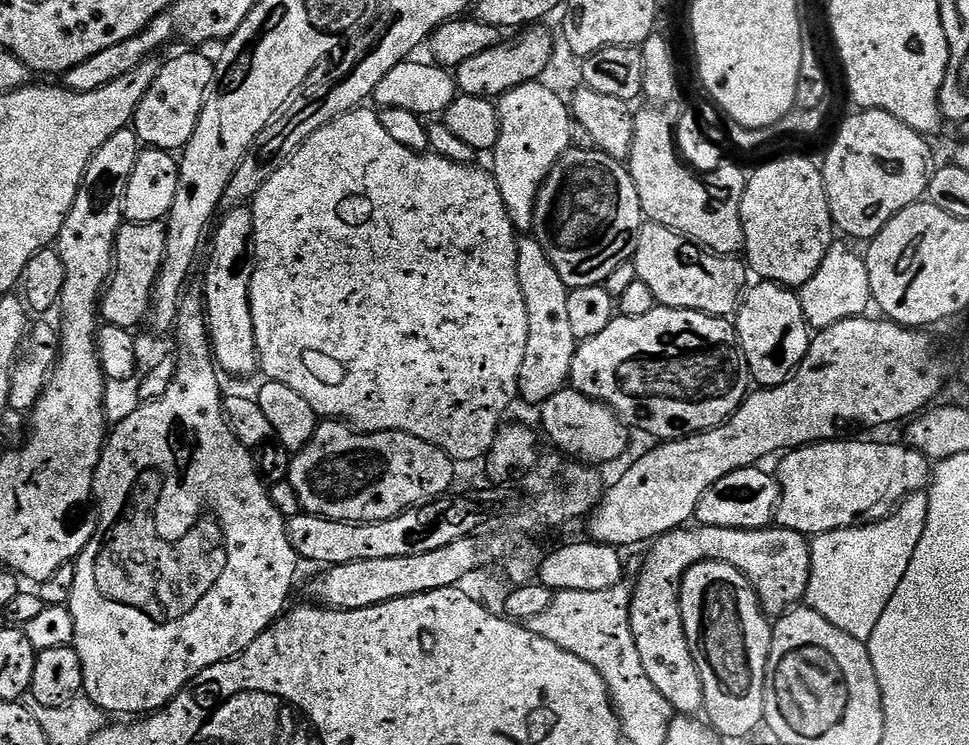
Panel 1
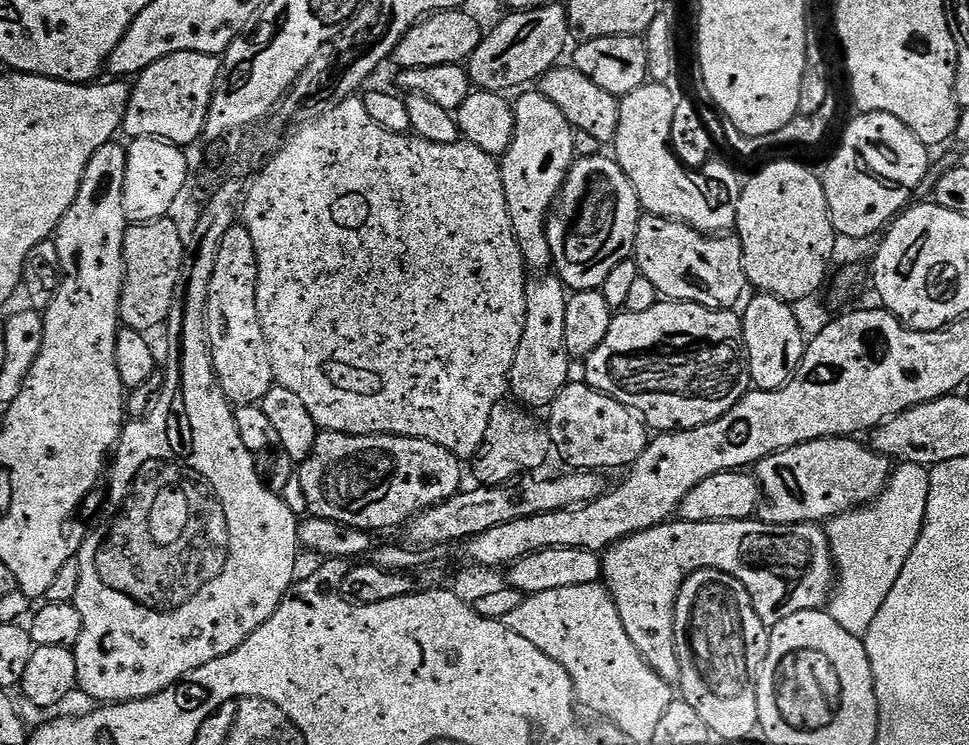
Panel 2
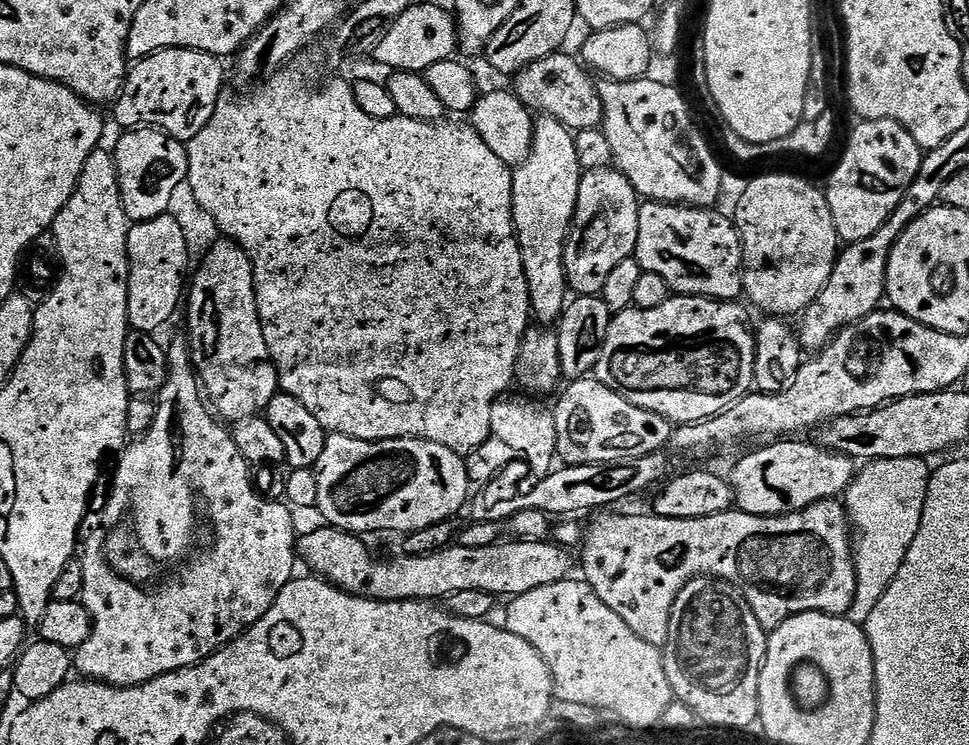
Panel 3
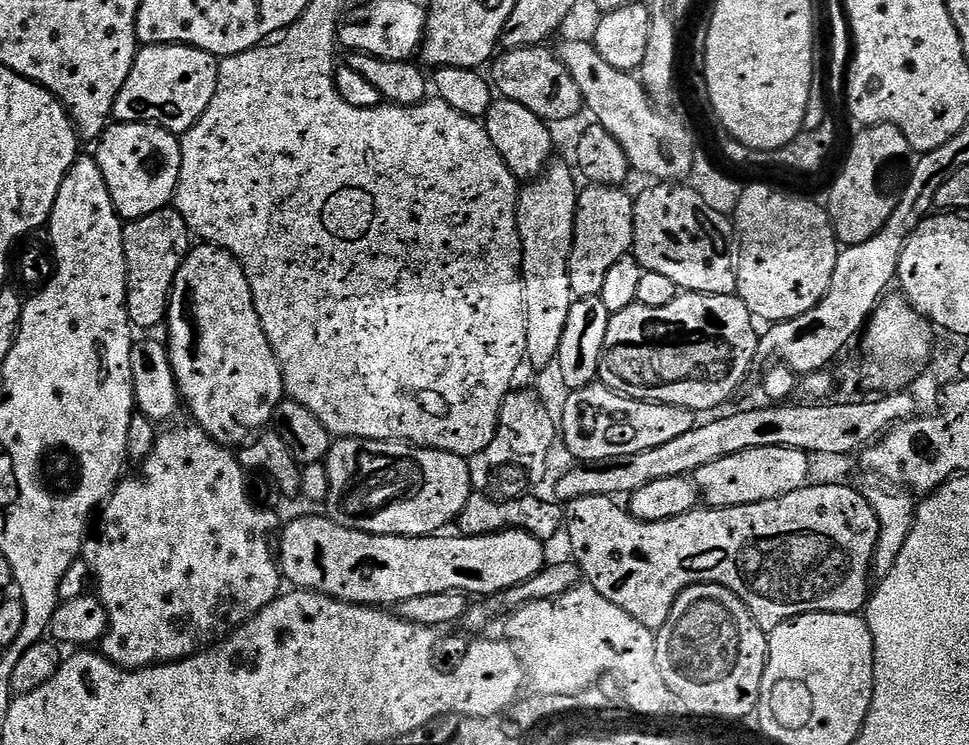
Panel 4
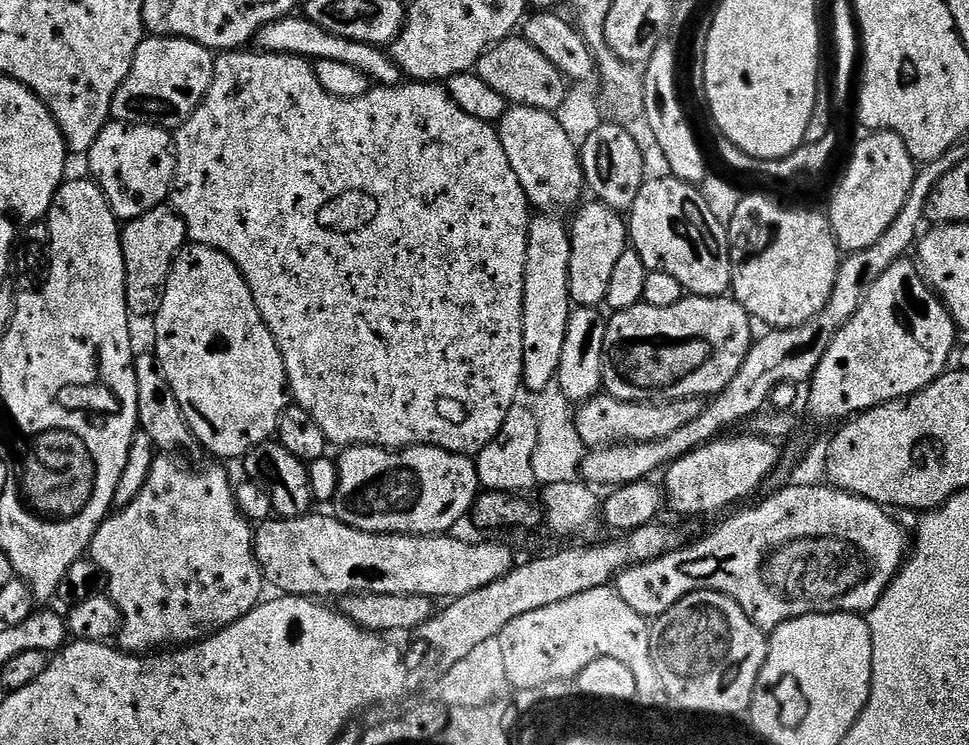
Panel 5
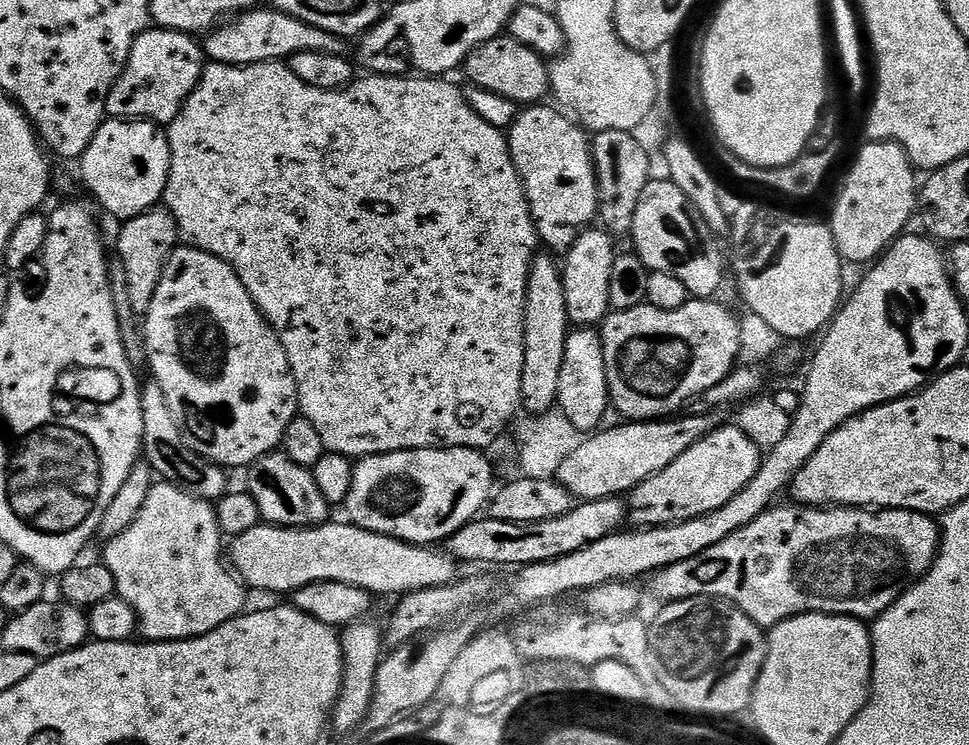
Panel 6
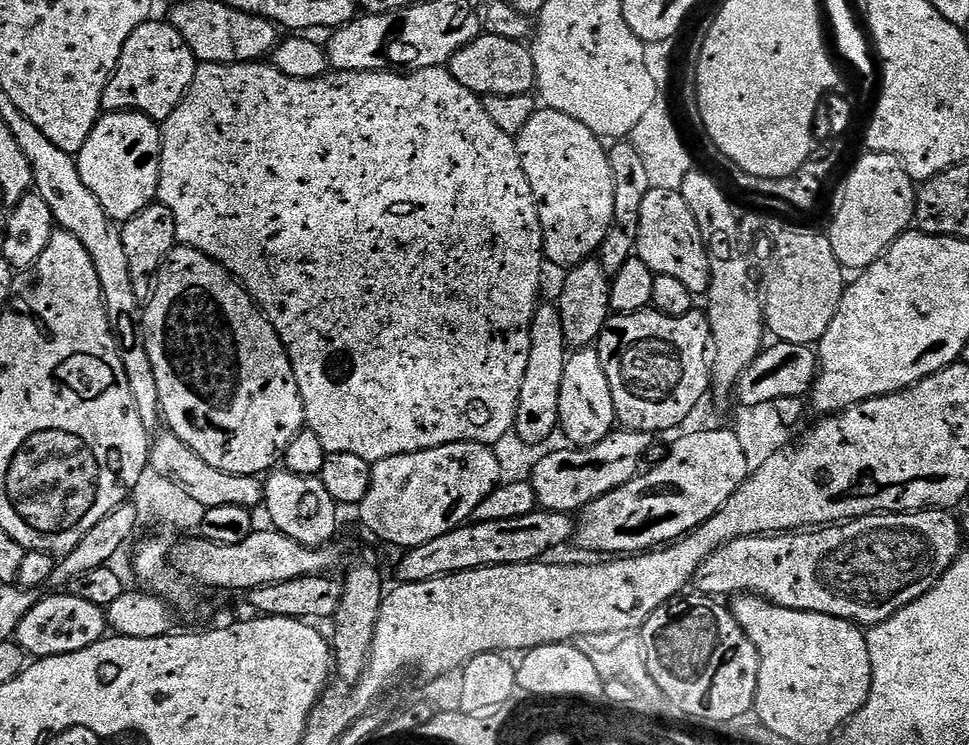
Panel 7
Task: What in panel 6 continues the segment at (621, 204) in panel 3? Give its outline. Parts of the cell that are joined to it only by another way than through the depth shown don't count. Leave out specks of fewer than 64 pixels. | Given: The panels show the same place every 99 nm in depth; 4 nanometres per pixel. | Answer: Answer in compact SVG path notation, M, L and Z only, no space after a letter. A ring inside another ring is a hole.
M592 226L581 231L572 247L567 249L562 260L562 275L564 278L564 293L566 294L566 314L569 321L576 326L596 326L608 315L610 309L610 270L614 266L618 249L615 248L613 237L603 227Z

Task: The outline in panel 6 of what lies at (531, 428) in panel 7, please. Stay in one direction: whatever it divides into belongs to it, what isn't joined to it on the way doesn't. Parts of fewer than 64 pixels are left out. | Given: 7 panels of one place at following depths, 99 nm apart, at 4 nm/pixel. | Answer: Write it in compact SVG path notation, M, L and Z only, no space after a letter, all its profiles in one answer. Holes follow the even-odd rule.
M543 254L537 255L533 259L530 266L530 274L528 275L528 285L526 286L526 306L524 307L524 365L522 366L522 390L520 391L520 399L523 407L529 408L529 413L539 414L542 412L548 412L553 409L556 404L556 395L558 394L558 378L562 374L562 358L566 358L566 338L570 331L570 321L566 314L566 294L564 293L564 278L562 275L562 268L559 263L556 264L551 260L551 255L543 256Z

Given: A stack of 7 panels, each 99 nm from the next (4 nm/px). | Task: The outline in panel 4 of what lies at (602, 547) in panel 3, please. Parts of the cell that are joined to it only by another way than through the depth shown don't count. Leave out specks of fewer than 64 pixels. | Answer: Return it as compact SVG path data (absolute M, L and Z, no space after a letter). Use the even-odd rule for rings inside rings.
M812 482L790 494L782 494L782 498L770 498L766 502L754 502L753 504L730 506L729 508L698 506L692 512L662 522L634 520L631 512L625 510L621 505L620 509L616 504L619 503L611 496L587 496L586 498L569 500L564 508L563 527L566 529L566 534L568 532L568 544L572 547L573 557L571 556L571 559L579 568L581 577L591 588L598 590L598 594L602 594L602 598L606 598L606 602L614 602L614 606L626 610L626 614L630 614L630 618L642 622L642 626L647 628L653 630L661 628L677 598L686 589L693 588L695 584L717 584L723 588L729 588L748 607L754 622L766 634L775 630L782 622L792 620L796 616L805 616L811 612L859 613L870 599L868 576L870 577L872 555L876 549L880 527L872 504L863 491L861 493L855 492L854 489L847 488L844 484L815 484Z

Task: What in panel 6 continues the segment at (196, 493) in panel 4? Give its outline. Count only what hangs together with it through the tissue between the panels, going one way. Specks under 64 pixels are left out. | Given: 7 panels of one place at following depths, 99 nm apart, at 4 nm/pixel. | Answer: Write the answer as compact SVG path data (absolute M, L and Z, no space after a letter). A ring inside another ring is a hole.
M153 483L138 518L103 546L102 562L114 574L116 595L134 610L139 635L145 641L193 640L218 630L245 611L246 588L226 563L226 537L216 521L215 507L178 486Z

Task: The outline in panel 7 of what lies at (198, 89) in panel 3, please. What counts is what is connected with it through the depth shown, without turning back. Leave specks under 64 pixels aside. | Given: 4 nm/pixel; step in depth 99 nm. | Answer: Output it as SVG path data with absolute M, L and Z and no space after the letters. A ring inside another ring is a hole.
M159 18L147 20L126 38L118 66L102 94L102 109L105 113L141 112L151 120L162 122L182 102L197 67L195 54L171 22L163 24Z

